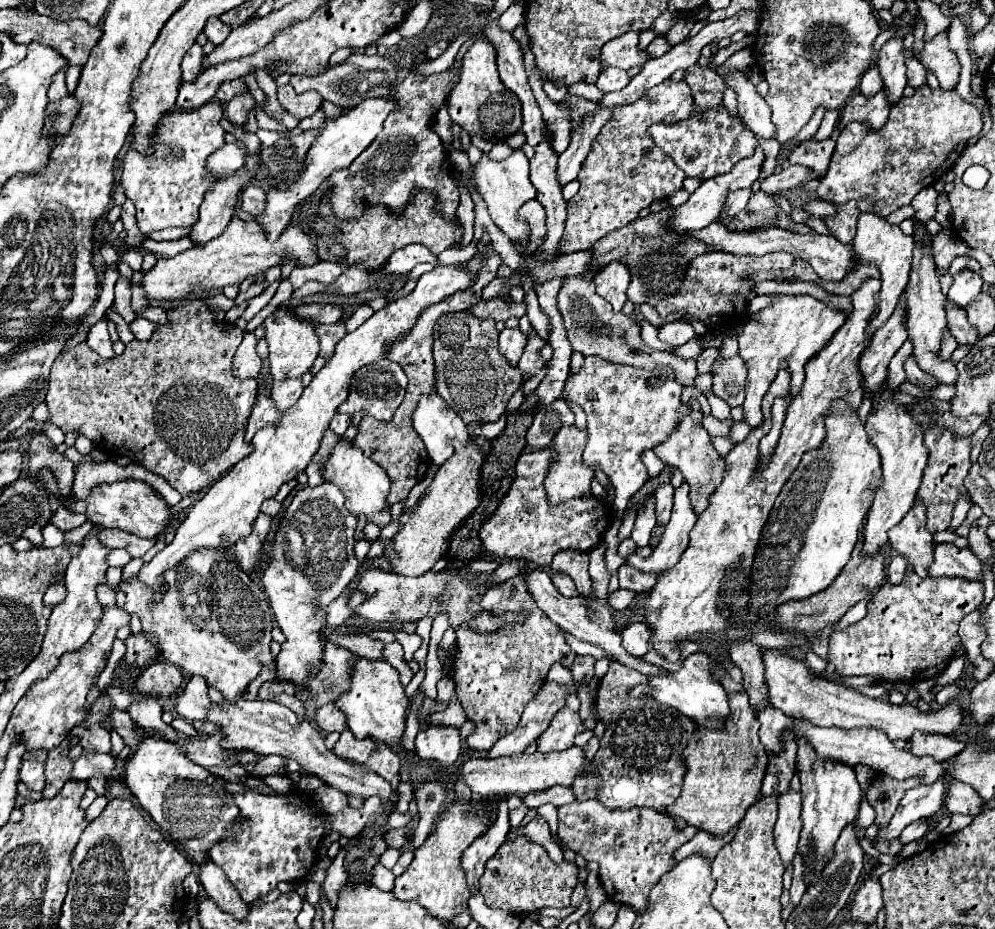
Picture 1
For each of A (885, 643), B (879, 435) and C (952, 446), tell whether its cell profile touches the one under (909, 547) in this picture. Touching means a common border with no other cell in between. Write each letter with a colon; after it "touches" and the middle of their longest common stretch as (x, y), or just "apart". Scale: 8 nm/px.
A: touches (918, 574)
B: touches (898, 522)
C: touches (925, 516)

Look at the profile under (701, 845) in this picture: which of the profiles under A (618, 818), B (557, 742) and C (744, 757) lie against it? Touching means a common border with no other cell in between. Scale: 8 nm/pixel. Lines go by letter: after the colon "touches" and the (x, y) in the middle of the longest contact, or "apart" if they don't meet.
A: touches (680, 846)
B: apart
C: touches (715, 834)

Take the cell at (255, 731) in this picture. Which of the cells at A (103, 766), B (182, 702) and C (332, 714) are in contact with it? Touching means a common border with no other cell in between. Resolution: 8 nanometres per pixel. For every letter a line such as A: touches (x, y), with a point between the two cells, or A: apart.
A: apart
B: touches (209, 712)
C: touches (320, 729)

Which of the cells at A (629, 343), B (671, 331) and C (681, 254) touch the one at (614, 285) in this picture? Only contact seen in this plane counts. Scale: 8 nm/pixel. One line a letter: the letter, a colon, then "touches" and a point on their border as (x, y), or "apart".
A: touches (604, 298)
B: apart
C: touches (627, 271)

